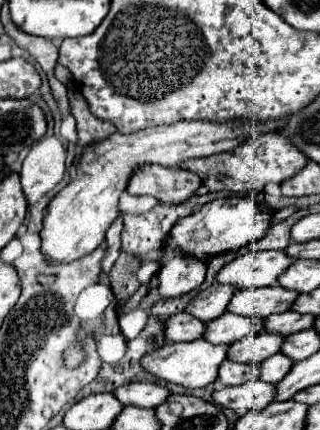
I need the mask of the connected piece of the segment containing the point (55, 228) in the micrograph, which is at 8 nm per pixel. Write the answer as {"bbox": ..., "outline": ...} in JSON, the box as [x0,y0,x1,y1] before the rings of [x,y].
{"bbox":[42,117,288,263],"outline":[[[288,117],[268,119],[268,123],[248,125],[248,123],[216,123],[216,121],[180,121],[172,125],[148,127],[134,133],[114,133],[110,139],[84,147],[84,155],[76,161],[76,177],[48,203],[44,215],[42,255],[48,263],[72,263],[92,249],[104,243],[104,235],[110,223],[118,215],[118,199],[126,189],[128,177],[140,163],[158,163],[164,167],[176,167],[192,157],[208,157],[224,151],[234,151],[244,139],[280,131],[288,123]]]}

